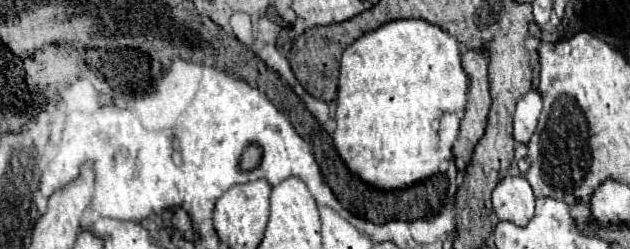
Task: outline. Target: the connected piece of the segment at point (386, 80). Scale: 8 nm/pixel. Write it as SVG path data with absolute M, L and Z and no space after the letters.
M398 19L398 21L384 23L374 31L364 33L350 47L346 47L346 51L342 53L342 59L340 59L338 101L336 101L336 133L334 133L336 135L334 147L336 147L338 155L344 159L344 163L348 165L348 169L354 175L358 175L364 183L368 183L380 191L410 187L410 185L414 185L414 183L418 183L434 173L439 173L443 169L441 166L452 159L452 145L456 143L460 119L464 117L464 107L466 107L466 99L468 99L468 83L470 83L470 79L466 77L462 63L460 63L458 41L452 35L444 33L440 27L436 27L424 19Z

